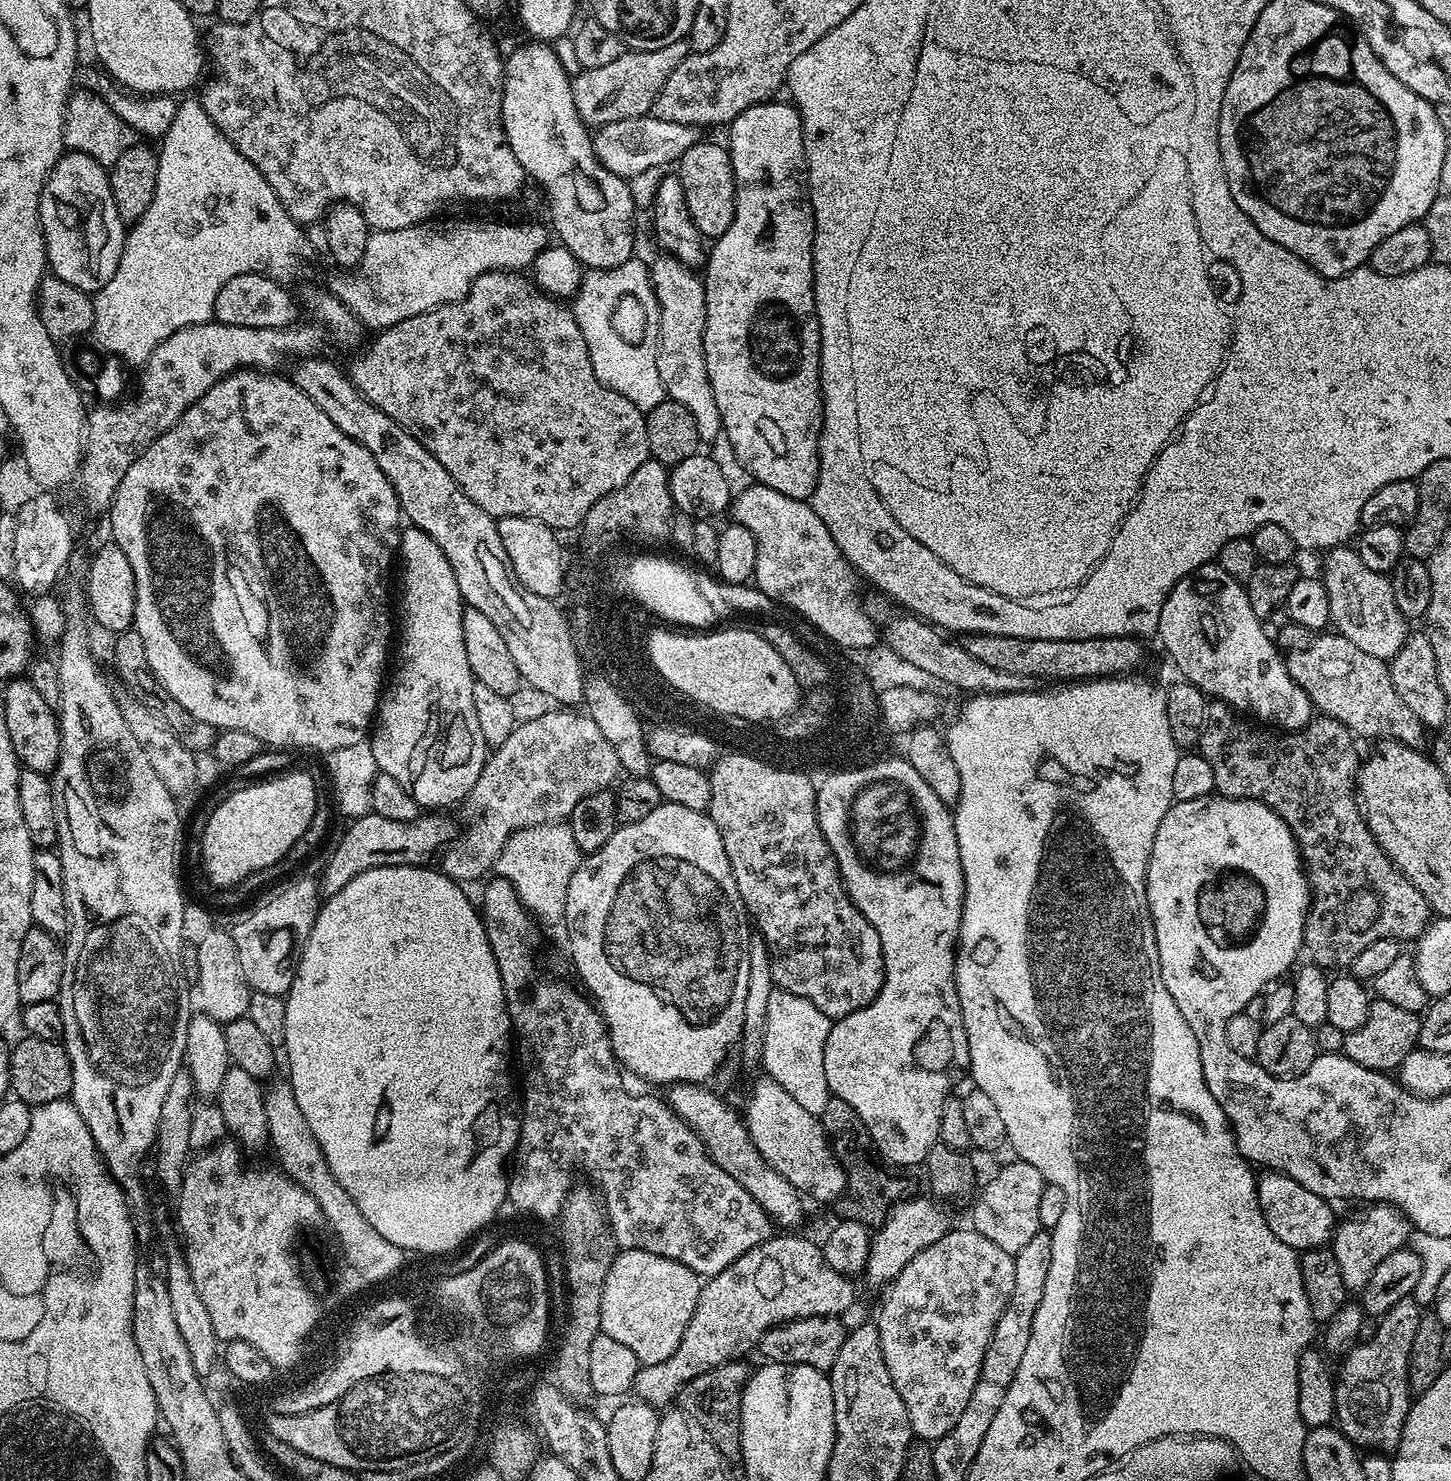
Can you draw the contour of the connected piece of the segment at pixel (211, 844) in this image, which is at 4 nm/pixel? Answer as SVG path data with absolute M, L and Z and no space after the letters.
M288 770L283 774L261 779L259 782L249 783L236 792L228 792L224 801L213 812L207 813L204 837L200 840L200 856L204 859L204 872L208 875L210 883L231 890L250 874L266 866L274 866L274 862L284 859L287 852L301 843L300 839L305 839L318 807L316 784L306 773L292 771Z

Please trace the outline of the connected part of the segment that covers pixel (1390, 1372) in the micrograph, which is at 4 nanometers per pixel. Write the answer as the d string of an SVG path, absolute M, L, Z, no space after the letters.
M1412 1296L1402 1298L1398 1306L1379 1317L1378 1334L1357 1343L1343 1357L1344 1365L1340 1372L1338 1368L1338 1379L1334 1384L1334 1420L1344 1437L1365 1453L1392 1454L1400 1444L1402 1426L1410 1407L1410 1346L1414 1342L1421 1315L1422 1308L1415 1303Z

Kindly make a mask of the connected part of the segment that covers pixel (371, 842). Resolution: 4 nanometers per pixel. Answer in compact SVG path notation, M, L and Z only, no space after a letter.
M377 812L355 817L352 824L340 836L336 849L324 864L324 873L318 876L321 897L338 894L346 882L371 868L386 866L424 866L429 863L432 852L449 843L448 820L444 814L421 814L417 820L394 822L394 818L382 818Z

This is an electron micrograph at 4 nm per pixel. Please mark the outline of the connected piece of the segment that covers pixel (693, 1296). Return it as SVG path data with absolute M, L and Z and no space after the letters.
M626 1248L617 1251L604 1283L601 1333L614 1338L614 1342L622 1342L622 1346L630 1349L641 1365L666 1362L674 1354L674 1350L678 1350L678 1342L682 1342L682 1334L686 1334L686 1326L690 1326L690 1318L698 1306L701 1287L701 1277L697 1276L694 1270L682 1266L682 1262L674 1262L670 1258L662 1258L646 1250Z

